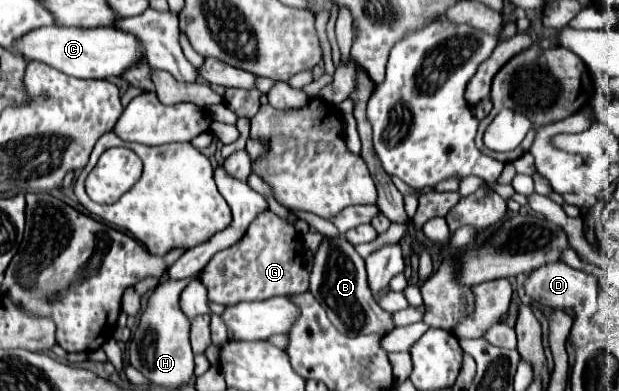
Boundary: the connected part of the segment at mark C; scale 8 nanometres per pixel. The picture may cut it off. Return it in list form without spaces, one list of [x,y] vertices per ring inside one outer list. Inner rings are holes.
[[[40,27],[22,35],[16,45],[16,53],[20,53],[26,61],[46,63],[66,75],[78,79],[106,79],[118,77],[126,69],[130,69],[138,59],[144,57],[144,47],[130,35],[112,29],[112,27],[96,27],[96,29],[80,29],[80,27]]]

